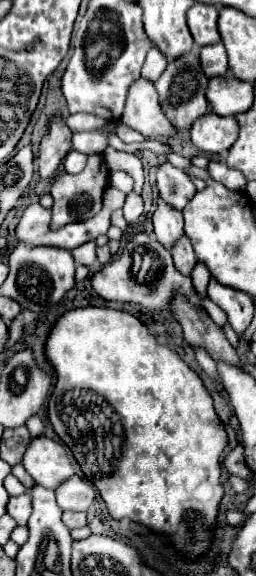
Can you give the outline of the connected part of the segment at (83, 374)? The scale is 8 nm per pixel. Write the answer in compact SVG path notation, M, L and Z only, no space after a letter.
M78 307L78 309L70 309L66 311L62 317L56 319L54 327L48 333L46 345L44 345L44 357L46 361L54 367L56 371L56 383L52 389L52 395L48 399L48 417L52 421L54 431L58 433L58 437L64 441L64 445L70 447L74 459L78 461L80 469L84 471L84 475L98 487L102 499L108 505L108 511L114 519L132 519L138 521L154 531L166 533L174 545L178 545L190 559L200 557L204 551L208 551L210 547L210 533L214 529L216 523L216 511L218 511L218 503L222 497L222 485L220 485L220 465L218 459L226 447L226 431L224 425L220 423L212 399L206 391L206 387L202 385L200 377L166 345L156 343L156 337L144 327L144 323L140 319L136 319L134 315L126 313L126 311L116 311L116 309L106 309L106 307Z

